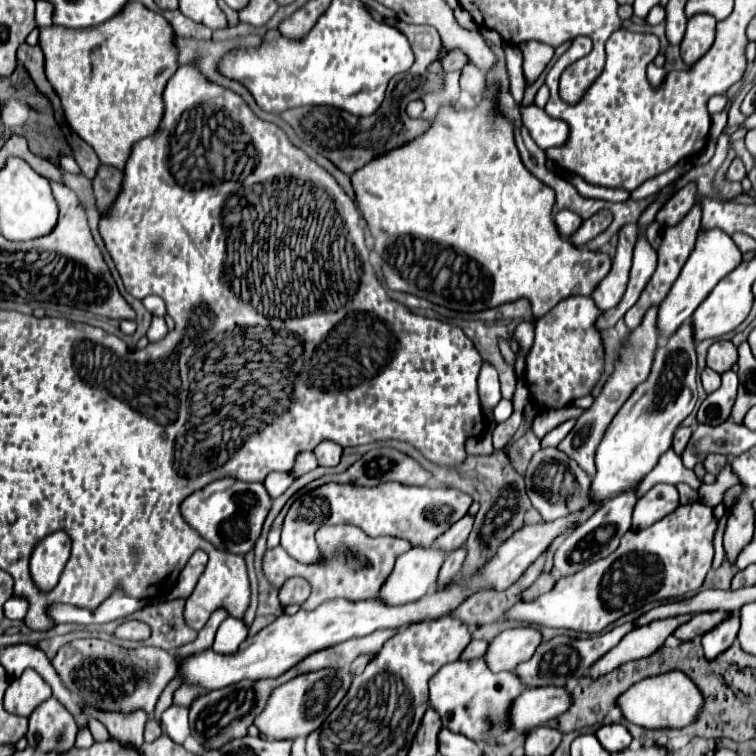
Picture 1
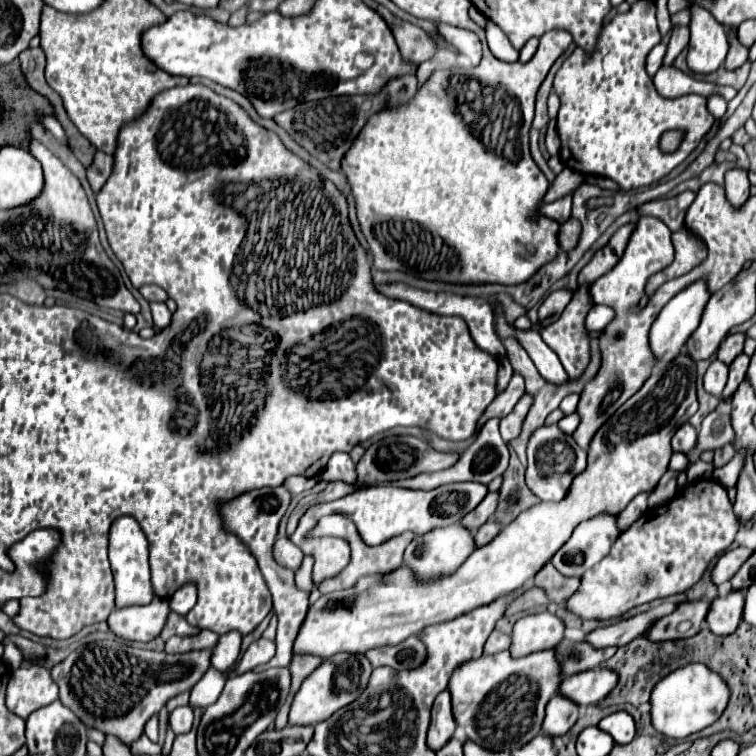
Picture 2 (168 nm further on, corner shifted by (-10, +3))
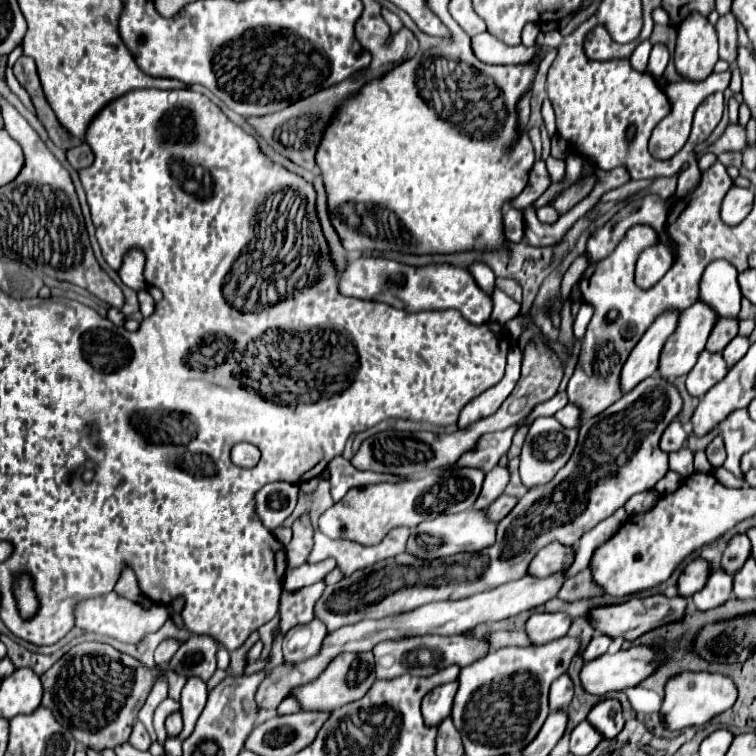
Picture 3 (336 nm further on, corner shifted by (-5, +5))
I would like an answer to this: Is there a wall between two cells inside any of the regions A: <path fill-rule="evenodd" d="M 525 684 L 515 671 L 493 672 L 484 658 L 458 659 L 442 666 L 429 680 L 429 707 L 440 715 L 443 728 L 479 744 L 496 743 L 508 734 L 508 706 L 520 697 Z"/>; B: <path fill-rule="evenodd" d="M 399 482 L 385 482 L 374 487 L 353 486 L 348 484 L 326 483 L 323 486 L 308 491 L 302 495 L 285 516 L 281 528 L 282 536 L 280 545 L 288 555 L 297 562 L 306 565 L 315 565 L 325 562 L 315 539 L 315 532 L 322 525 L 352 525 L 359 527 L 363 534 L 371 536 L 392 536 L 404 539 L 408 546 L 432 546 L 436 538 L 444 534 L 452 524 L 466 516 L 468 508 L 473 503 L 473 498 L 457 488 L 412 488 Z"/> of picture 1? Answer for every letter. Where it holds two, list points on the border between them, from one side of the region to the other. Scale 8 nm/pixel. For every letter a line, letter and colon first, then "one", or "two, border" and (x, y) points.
A: one
B: one

